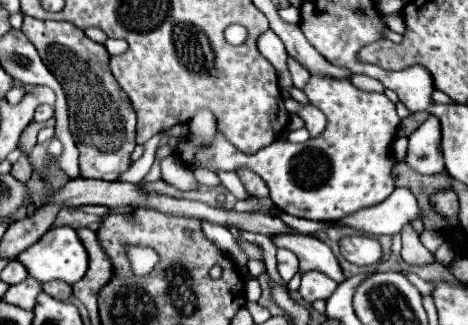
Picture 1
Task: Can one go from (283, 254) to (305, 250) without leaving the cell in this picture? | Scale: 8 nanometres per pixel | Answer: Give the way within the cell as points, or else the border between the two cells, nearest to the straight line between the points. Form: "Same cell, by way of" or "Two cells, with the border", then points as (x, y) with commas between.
Two cells, with the border (277, 248), (289, 249), (299, 259), (299, 271), (288, 284)

